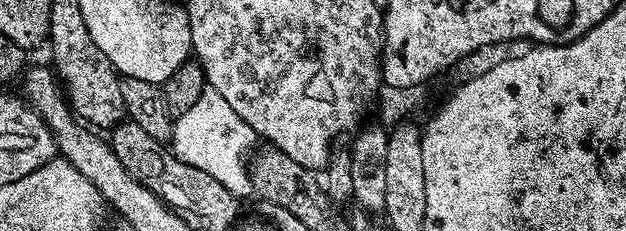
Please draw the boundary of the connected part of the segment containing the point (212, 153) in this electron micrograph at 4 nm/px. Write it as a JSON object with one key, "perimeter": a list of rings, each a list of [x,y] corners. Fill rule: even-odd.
{"perimeter":[[[209,87],[184,115],[174,119],[172,151],[175,155],[192,167],[200,167],[200,171],[208,171],[212,179],[224,183],[224,187],[228,187],[228,191],[239,199],[249,198],[252,193],[248,154],[255,141],[252,127],[248,127],[248,123],[244,123],[244,119],[240,119],[232,107],[228,107],[224,95]]]}

